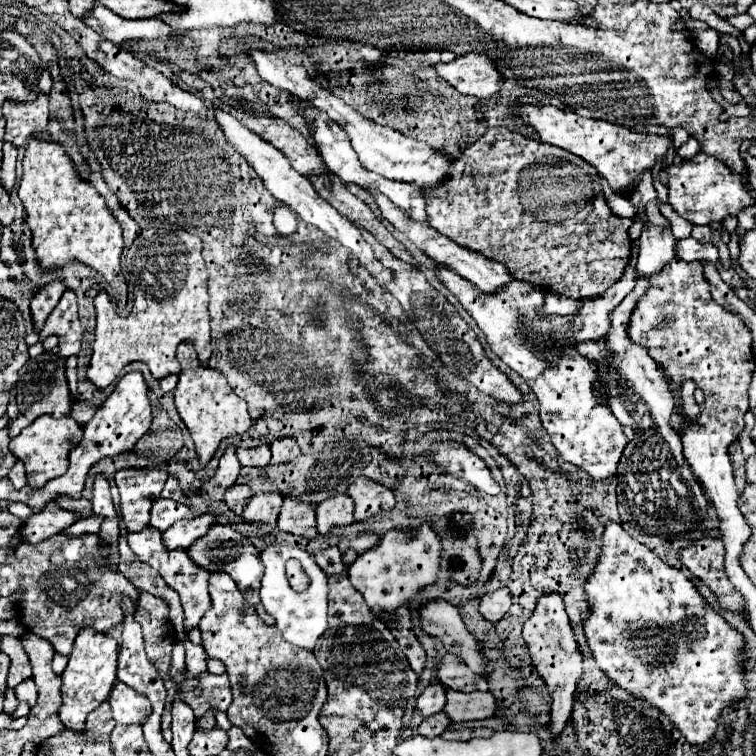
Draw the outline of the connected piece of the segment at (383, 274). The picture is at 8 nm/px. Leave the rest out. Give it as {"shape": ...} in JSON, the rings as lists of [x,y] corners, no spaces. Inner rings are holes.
{"shape":[[[216,109],[216,121],[218,121],[220,127],[224,129],[226,141],[228,141],[240,155],[244,155],[244,157],[248,159],[248,163],[254,167],[254,171],[258,173],[258,177],[264,181],[264,187],[266,187],[278,201],[286,203],[286,205],[288,205],[290,209],[294,209],[306,223],[318,227],[318,229],[324,231],[328,237],[332,237],[334,241],[342,243],[346,249],[350,249],[350,251],[358,257],[358,261],[362,263],[362,267],[376,279],[378,285],[386,285],[388,281],[392,281],[394,273],[392,273],[390,269],[384,269],[384,265],[374,257],[372,247],[364,241],[360,229],[358,229],[354,223],[350,223],[344,215],[340,215],[326,199],[322,199],[322,197],[316,193],[314,185],[308,181],[308,177],[300,175],[300,173],[292,167],[290,159],[288,159],[286,155],[282,155],[282,151],[278,151],[276,147],[272,147],[272,143],[260,139],[254,131],[250,131],[248,127],[244,127],[236,117],[232,117],[230,113],[226,113],[226,111],[222,111],[222,109]]]}

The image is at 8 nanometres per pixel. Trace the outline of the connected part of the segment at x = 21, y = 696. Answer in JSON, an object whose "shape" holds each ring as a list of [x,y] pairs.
{"shape":[[[32,677],[28,681],[24,681],[24,683],[20,683],[14,691],[16,691],[18,701],[28,701],[30,705],[36,703],[36,685],[34,685]]]}

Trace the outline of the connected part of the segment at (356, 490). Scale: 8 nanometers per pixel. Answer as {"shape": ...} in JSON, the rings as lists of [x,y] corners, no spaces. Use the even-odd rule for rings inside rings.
{"shape":[[[358,477],[350,487],[348,495],[354,499],[354,519],[364,521],[378,511],[386,511],[394,507],[394,493],[380,485],[378,481],[368,481],[366,477]]]}

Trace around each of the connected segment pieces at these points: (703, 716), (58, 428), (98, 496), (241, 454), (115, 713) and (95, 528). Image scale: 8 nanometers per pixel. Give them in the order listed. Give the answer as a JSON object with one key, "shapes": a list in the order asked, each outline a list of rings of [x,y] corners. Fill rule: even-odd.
{"shapes":[[[[608,521],[602,533],[602,551],[592,575],[584,581],[590,615],[584,621],[584,633],[598,667],[608,679],[630,693],[636,701],[646,701],[680,729],[692,745],[702,745],[714,737],[718,721],[726,707],[746,697],[744,663],[746,641],[714,607],[698,593],[696,585],[680,571],[666,565],[646,545],[632,539],[618,523]]],[[[52,415],[38,417],[32,425],[22,429],[20,435],[12,437],[10,451],[24,463],[28,485],[44,487],[50,479],[62,475],[68,469],[68,451],[82,439],[82,427],[72,417],[56,419]]],[[[102,473],[96,475],[94,479],[94,497],[92,497],[92,511],[102,515],[106,521],[110,519],[116,519],[116,509],[114,509],[114,503],[112,503],[112,497],[110,497],[110,487],[108,487],[108,481]]],[[[258,445],[258,447],[240,447],[238,449],[238,459],[242,465],[250,467],[264,467],[270,463],[270,447],[268,445]]],[[[122,681],[114,685],[108,703],[112,707],[112,717],[116,723],[120,725],[136,725],[136,723],[144,723],[148,719],[148,715],[152,713],[150,701],[136,693],[132,687],[124,685]]],[[[90,515],[90,517],[84,517],[80,521],[76,521],[74,525],[70,525],[64,533],[66,535],[84,535],[84,533],[98,533],[100,531],[100,525],[102,525],[102,517],[96,517],[96,515]]]]}

